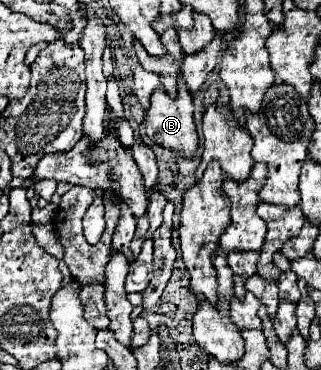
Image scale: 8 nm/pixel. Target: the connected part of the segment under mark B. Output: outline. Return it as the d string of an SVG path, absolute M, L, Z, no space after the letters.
M179 80L177 98L169 98L165 90L155 90L151 94L151 108L147 110L147 116L145 116L145 134L155 144L169 148L169 150L181 154L183 158L195 156L197 146L199 146L199 138L197 138L197 130L195 130L195 122L193 122L191 94L189 94L189 88L185 86L183 80Z

